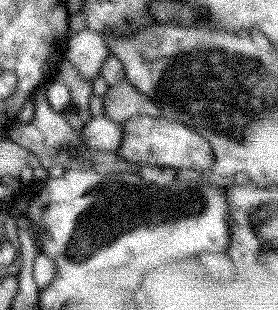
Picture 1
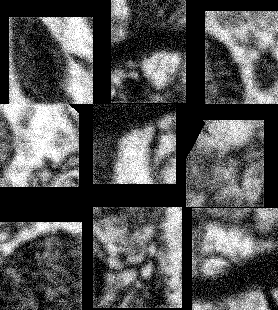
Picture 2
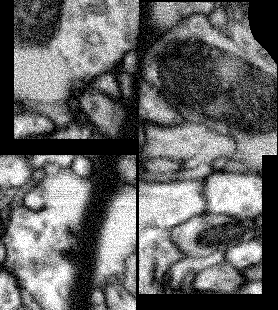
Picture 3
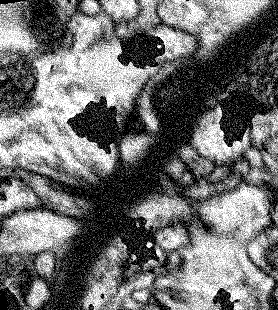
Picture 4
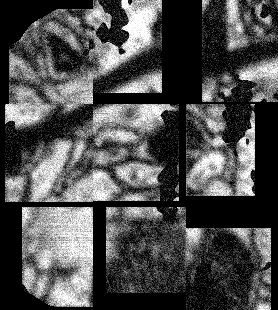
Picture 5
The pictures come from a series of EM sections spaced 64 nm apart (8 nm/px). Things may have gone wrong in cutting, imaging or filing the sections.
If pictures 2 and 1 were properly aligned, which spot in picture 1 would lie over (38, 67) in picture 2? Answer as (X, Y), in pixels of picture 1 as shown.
(92, 223)

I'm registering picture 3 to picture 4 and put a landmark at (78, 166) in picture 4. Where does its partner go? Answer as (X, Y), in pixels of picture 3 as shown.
(77, 75)

